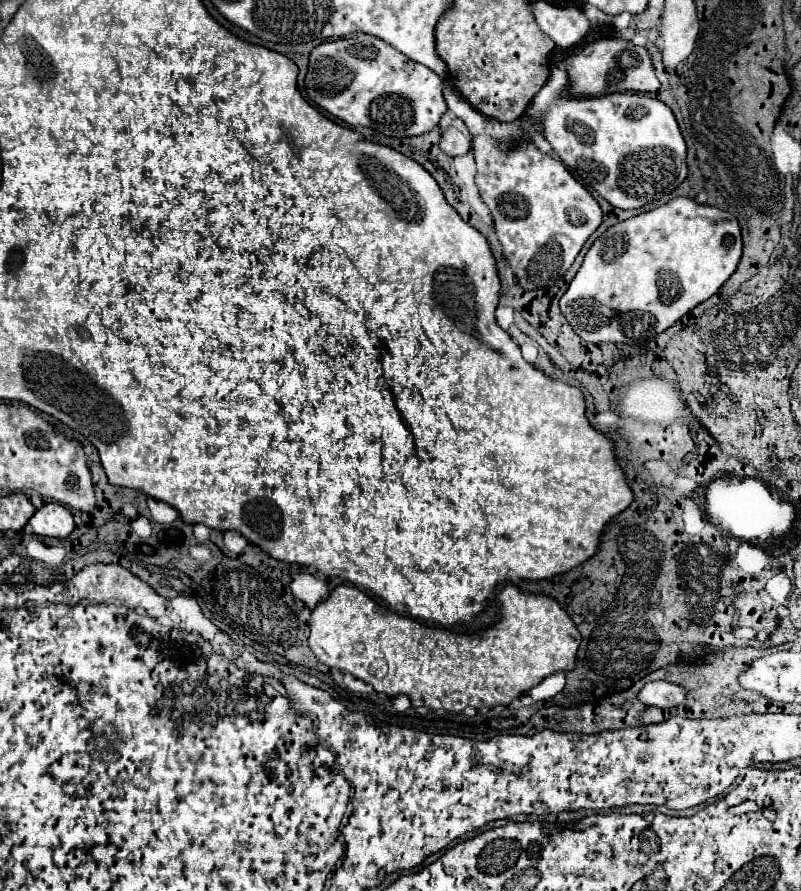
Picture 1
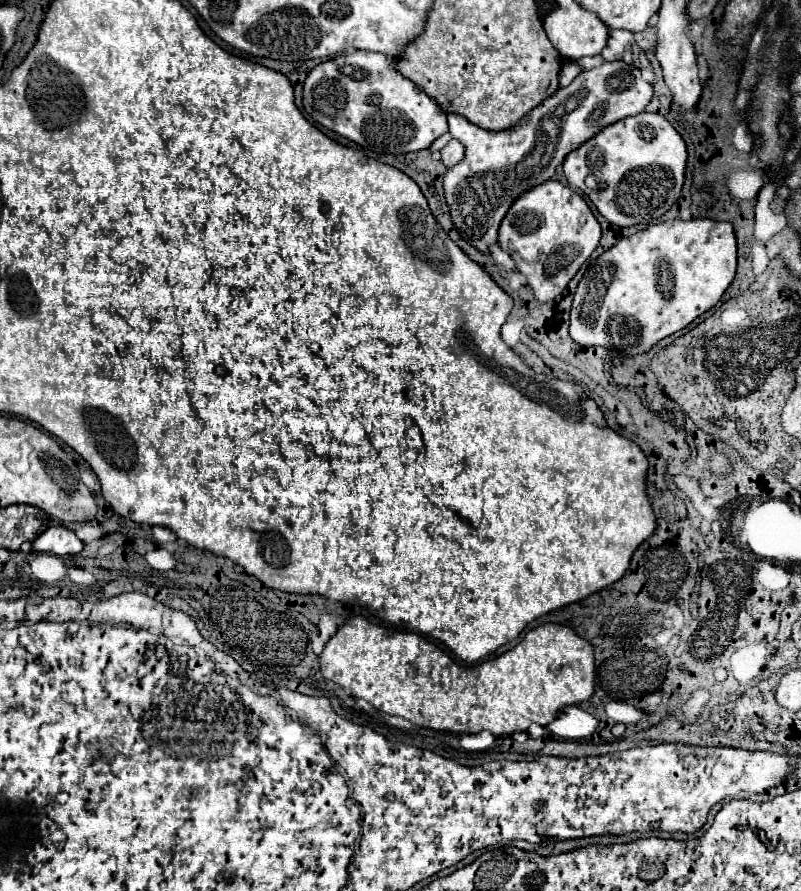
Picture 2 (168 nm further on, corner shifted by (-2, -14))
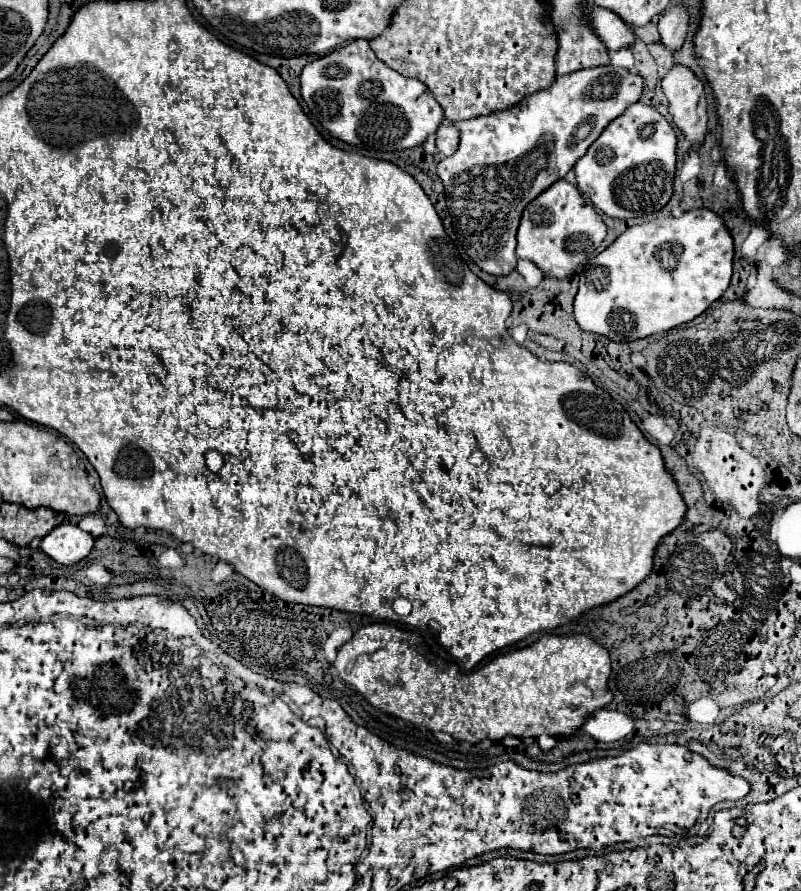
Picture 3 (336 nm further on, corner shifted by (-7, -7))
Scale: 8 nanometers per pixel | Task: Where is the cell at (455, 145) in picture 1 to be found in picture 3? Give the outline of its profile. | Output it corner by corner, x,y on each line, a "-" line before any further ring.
442,123
438,129
438,139
436,139
436,147
440,151
440,155
450,157
458,151
458,143
460,143
460,133
452,123

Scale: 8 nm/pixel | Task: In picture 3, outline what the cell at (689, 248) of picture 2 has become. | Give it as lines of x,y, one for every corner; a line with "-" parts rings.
692,209
682,217
664,217
628,227
580,273
580,289
574,301
576,323
584,331
622,343
632,343
648,335
670,331
692,321
724,295
732,277
732,259
734,239
726,229
724,219
710,209

